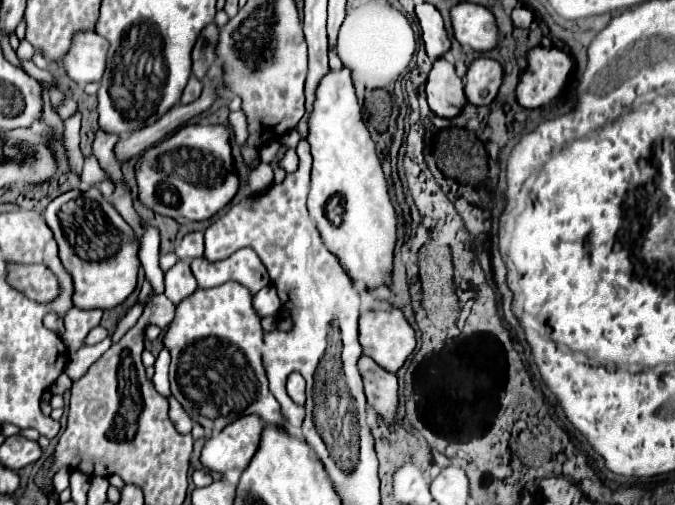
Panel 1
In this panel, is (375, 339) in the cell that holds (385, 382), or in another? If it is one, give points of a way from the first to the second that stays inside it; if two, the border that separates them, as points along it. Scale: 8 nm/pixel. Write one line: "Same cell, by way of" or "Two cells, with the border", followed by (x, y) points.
Two cells, with the border (362, 355), (372, 358), (377, 364), (379, 364), (379, 366), (382, 366), (385, 370), (388, 370), (392, 373), (396, 373)

